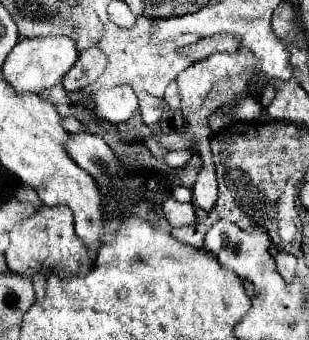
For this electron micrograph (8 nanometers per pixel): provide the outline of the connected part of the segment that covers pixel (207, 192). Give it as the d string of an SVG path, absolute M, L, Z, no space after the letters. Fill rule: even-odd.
M202 144L198 150L204 166L198 172L194 190L192 190L192 202L194 206L210 212L216 204L216 196L218 196L218 182L216 182L216 172L214 172L214 164L212 164L212 152L208 148L208 144Z

